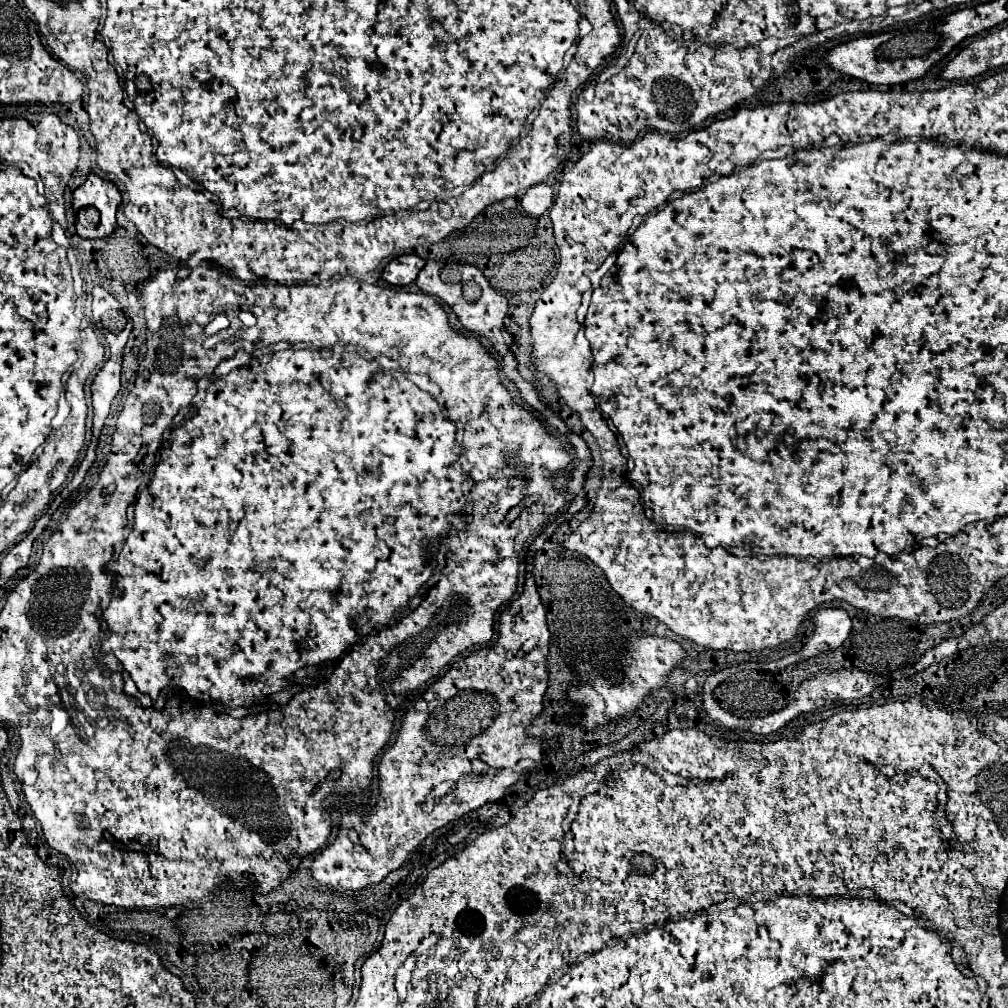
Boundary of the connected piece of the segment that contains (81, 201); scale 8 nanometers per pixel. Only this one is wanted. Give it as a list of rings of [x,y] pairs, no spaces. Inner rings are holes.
[[[90,174],[88,180],[74,190],[74,210],[84,206],[94,206],[100,212],[100,224],[88,232],[88,238],[106,238],[116,228],[116,210],[120,204],[120,190],[108,182],[102,180],[96,174]]]

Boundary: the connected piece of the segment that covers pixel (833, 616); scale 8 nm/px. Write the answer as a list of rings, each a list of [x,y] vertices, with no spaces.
[[[842,608],[818,610],[814,616],[814,624],[816,624],[816,630],[812,640],[818,644],[822,642],[828,644],[830,650],[836,650],[838,646],[842,646],[842,642],[850,636],[850,630],[852,630],[850,616]]]

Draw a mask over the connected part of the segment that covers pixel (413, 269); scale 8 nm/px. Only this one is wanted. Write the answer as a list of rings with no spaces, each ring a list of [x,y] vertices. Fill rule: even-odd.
[[[406,254],[394,258],[382,272],[382,278],[392,286],[406,286],[416,280],[418,272],[422,270],[424,260],[416,254]]]

